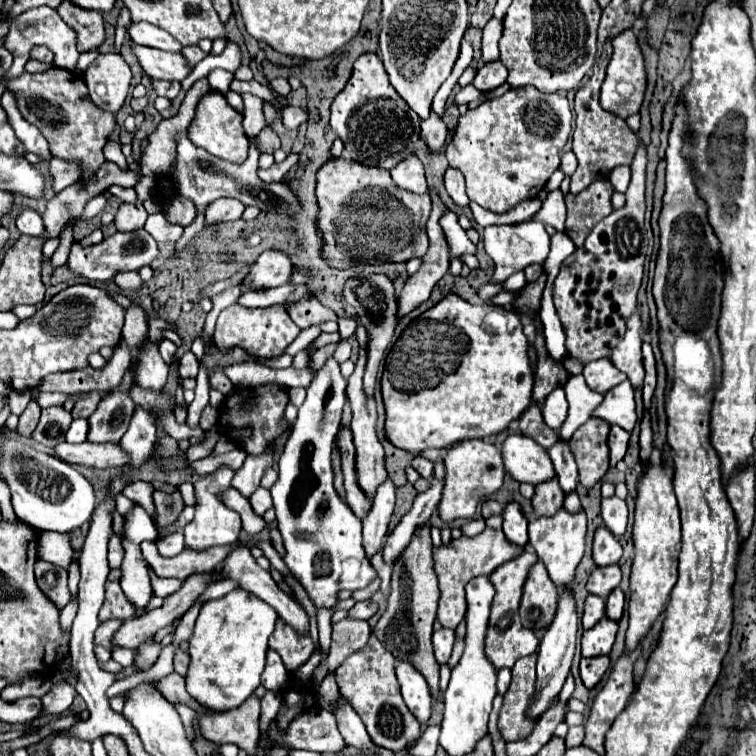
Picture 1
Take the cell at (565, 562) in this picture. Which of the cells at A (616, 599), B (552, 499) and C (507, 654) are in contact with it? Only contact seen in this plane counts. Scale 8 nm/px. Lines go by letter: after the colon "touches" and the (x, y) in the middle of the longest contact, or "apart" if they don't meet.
A: apart
B: touches (550, 515)
C: touches (533, 551)

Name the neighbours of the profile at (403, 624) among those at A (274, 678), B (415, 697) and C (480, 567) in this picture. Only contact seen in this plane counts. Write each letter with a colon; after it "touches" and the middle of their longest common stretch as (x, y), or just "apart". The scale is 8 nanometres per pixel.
A: apart
B: touches (420, 674)
C: touches (437, 582)

